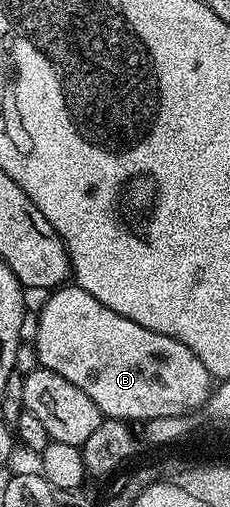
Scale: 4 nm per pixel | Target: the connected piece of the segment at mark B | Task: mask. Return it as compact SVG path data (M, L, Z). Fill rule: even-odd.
M58 287L52 290L51 295L45 301L45 306L41 309L41 314L37 317L37 361L36 364L42 369L53 369L55 375L63 375L67 383L75 383L84 393L95 403L95 407L101 409L102 414L109 419L130 419L129 417L141 417L148 419L151 417L162 417L163 415L183 415L184 413L198 410L209 400L209 394L214 388L214 378L206 374L203 363L197 361L197 357L179 343L179 339L170 337L158 337L155 331L141 329L139 323L125 321L123 315L111 313L107 307L99 303L99 299L87 297L83 290L76 287Z

